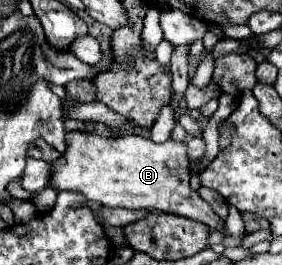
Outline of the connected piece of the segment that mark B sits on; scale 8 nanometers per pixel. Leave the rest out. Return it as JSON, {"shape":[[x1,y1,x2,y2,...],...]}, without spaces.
{"shape":[[72,130,72,132,66,132,66,150,62,152,62,156,58,160,52,162,52,172,50,172,48,184,50,184,50,188,56,188,56,190,78,192,86,200,98,202,102,206,130,208,130,210,152,208,152,210,172,212,172,214,178,214,178,216,186,216,186,218,204,222,210,228,210,232,219,230,223,233,224,248,238,248,246,232,236,238,227,235,226,223,218,218,218,214,214,214,214,210,208,206,208,202,204,202,198,196,198,192,194,192,190,188,188,168,190,168,190,160,186,156,186,144,184,142,168,140,168,142,156,144,150,138,144,138,140,134,124,134,124,136,116,136,116,138,106,138,106,136,98,136,98,134,90,134,90,132]]}

